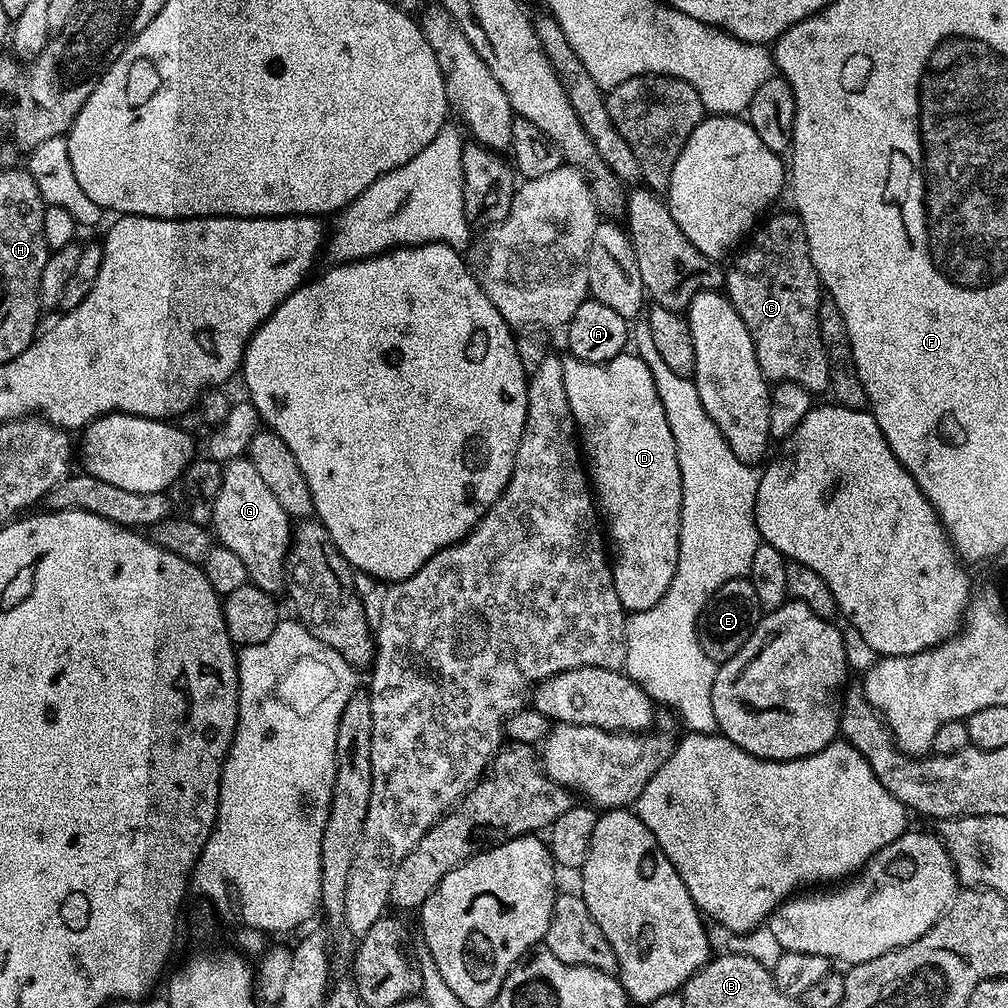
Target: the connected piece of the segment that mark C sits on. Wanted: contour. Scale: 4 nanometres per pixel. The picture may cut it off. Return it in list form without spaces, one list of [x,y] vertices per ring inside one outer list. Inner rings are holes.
[[[788,210],[771,216],[755,229],[754,235],[747,241],[748,249],[733,262],[732,269],[727,269],[726,295],[738,310],[742,322],[746,322],[746,330],[750,330],[758,366],[767,380],[797,384],[813,394],[827,393],[832,369],[828,367],[828,351],[820,333],[822,285],[810,258],[810,246],[806,242],[804,227],[795,211]]]

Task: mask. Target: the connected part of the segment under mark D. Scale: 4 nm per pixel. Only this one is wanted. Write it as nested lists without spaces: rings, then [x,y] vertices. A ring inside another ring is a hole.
[[[621,354],[605,364],[583,364],[581,360],[568,358],[564,360],[562,376],[566,398],[570,398],[572,417],[576,419],[582,437],[582,452],[587,457],[586,468],[590,473],[594,499],[610,541],[614,590],[618,590],[625,613],[650,610],[650,606],[658,603],[674,582],[680,549],[682,474],[678,470],[674,434],[670,434],[666,410],[662,410],[662,398],[658,398],[654,378],[646,362],[635,354]]]

